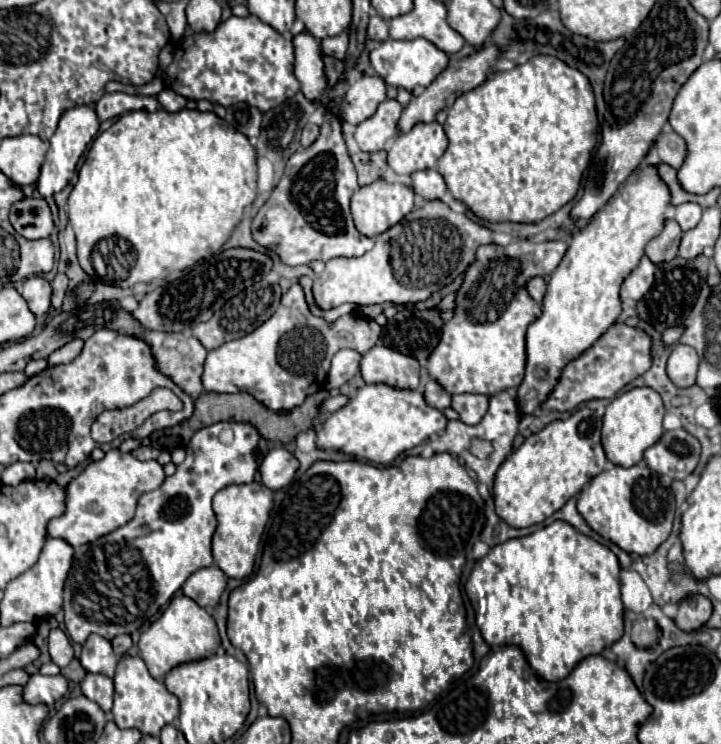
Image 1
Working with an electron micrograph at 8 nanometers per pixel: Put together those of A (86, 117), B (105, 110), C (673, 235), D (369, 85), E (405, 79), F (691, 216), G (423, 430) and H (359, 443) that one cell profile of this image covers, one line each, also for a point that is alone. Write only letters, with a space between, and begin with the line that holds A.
A
B
C
D
E
F
G H

